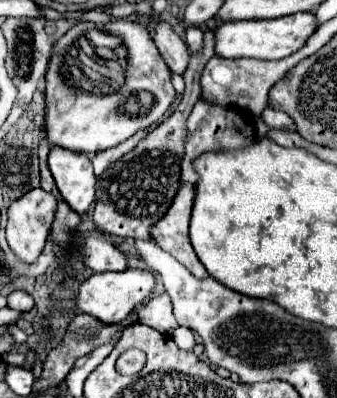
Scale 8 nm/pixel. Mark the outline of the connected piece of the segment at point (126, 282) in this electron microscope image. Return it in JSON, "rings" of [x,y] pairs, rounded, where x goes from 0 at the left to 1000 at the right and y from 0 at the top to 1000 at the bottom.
{"rings":[[[365,678],[365,683],[306,683],[258,698],[228,739],[228,774],[306,814],[347,814],[383,794],[383,779],[412,774],[442,749],[442,734],[460,724],[454,688],[430,678]]]}

